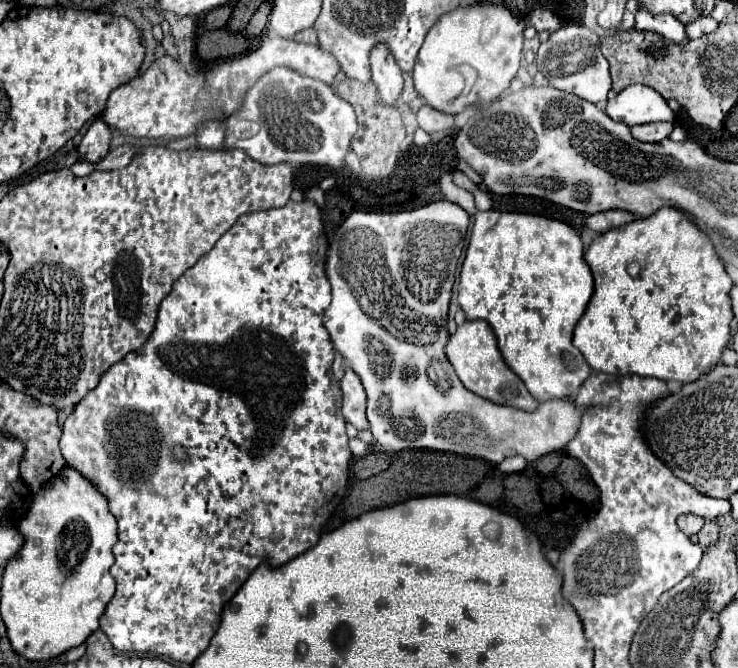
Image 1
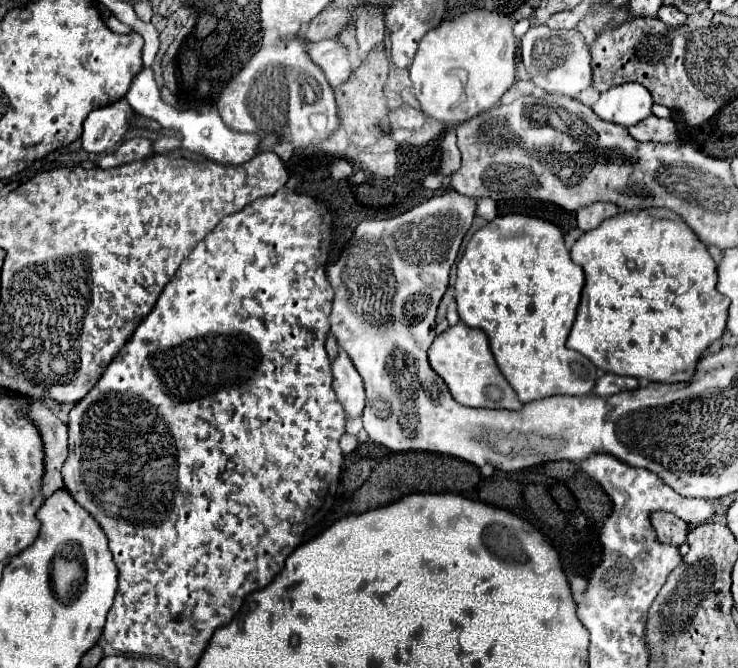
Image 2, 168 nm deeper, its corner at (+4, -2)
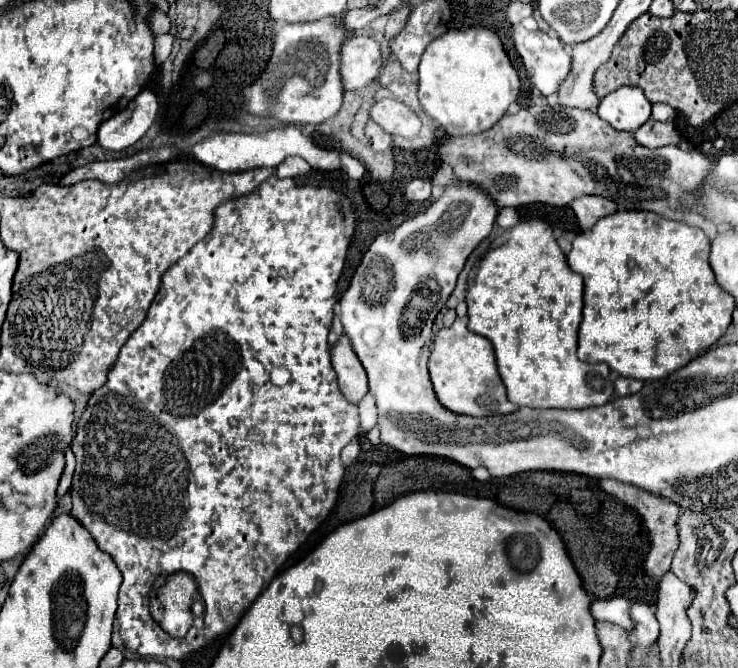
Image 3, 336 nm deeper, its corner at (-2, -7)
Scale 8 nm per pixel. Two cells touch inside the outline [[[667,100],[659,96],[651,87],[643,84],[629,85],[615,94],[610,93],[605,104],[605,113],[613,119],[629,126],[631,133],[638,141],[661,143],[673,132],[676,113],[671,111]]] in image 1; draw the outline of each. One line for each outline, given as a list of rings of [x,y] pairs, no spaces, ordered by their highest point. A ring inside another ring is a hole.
[[[634,84],[615,94],[610,93],[604,111],[613,121],[623,122],[629,128],[653,122],[675,122],[676,113],[667,103],[651,87]]]
[[[669,121],[653,122],[632,126],[630,131],[638,141],[661,143],[663,139],[669,138],[669,134],[673,132],[674,124],[675,122]]]

